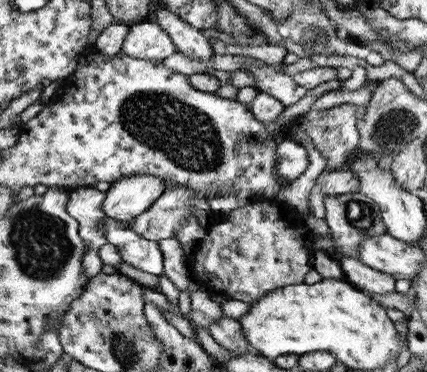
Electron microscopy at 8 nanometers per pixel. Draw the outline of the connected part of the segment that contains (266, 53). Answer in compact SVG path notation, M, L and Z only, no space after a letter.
M216 39L213 51L215 54L243 55L247 58L261 60L270 66L283 62L288 53L283 45L265 44L257 46L248 45L227 45L223 41Z

